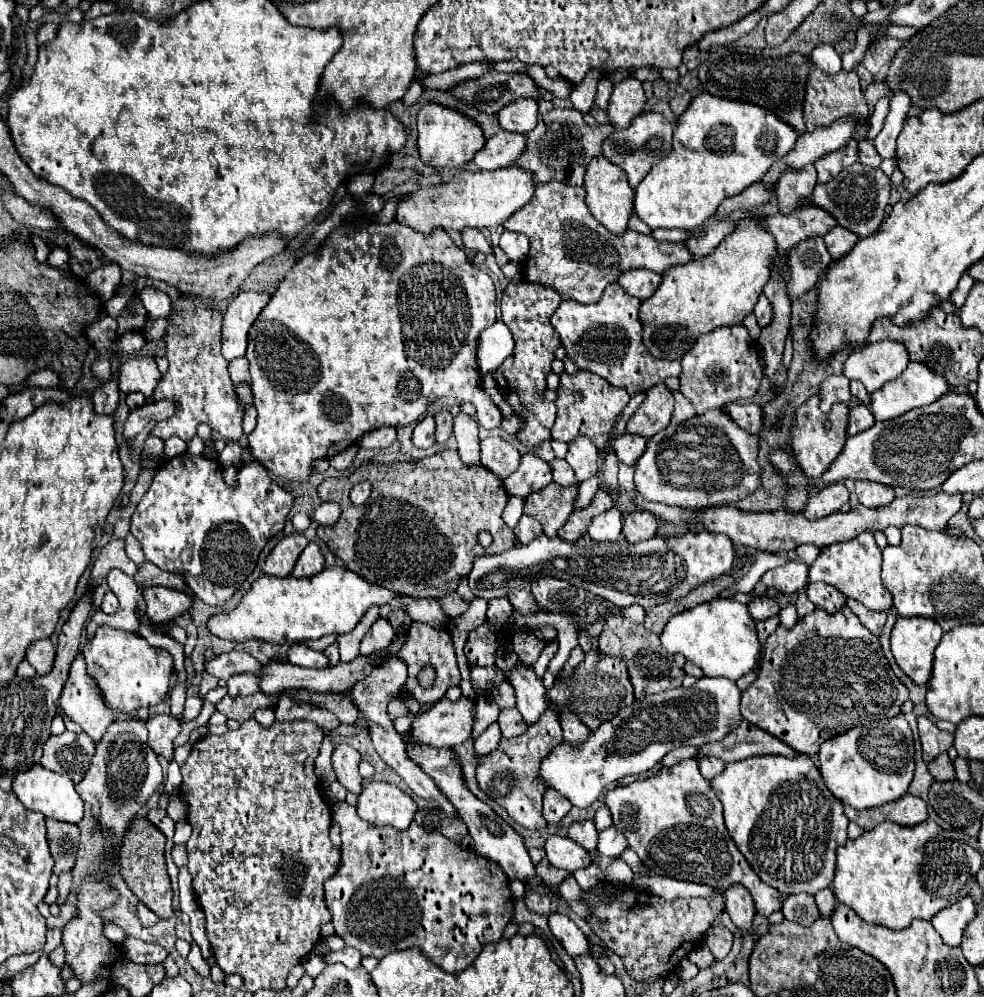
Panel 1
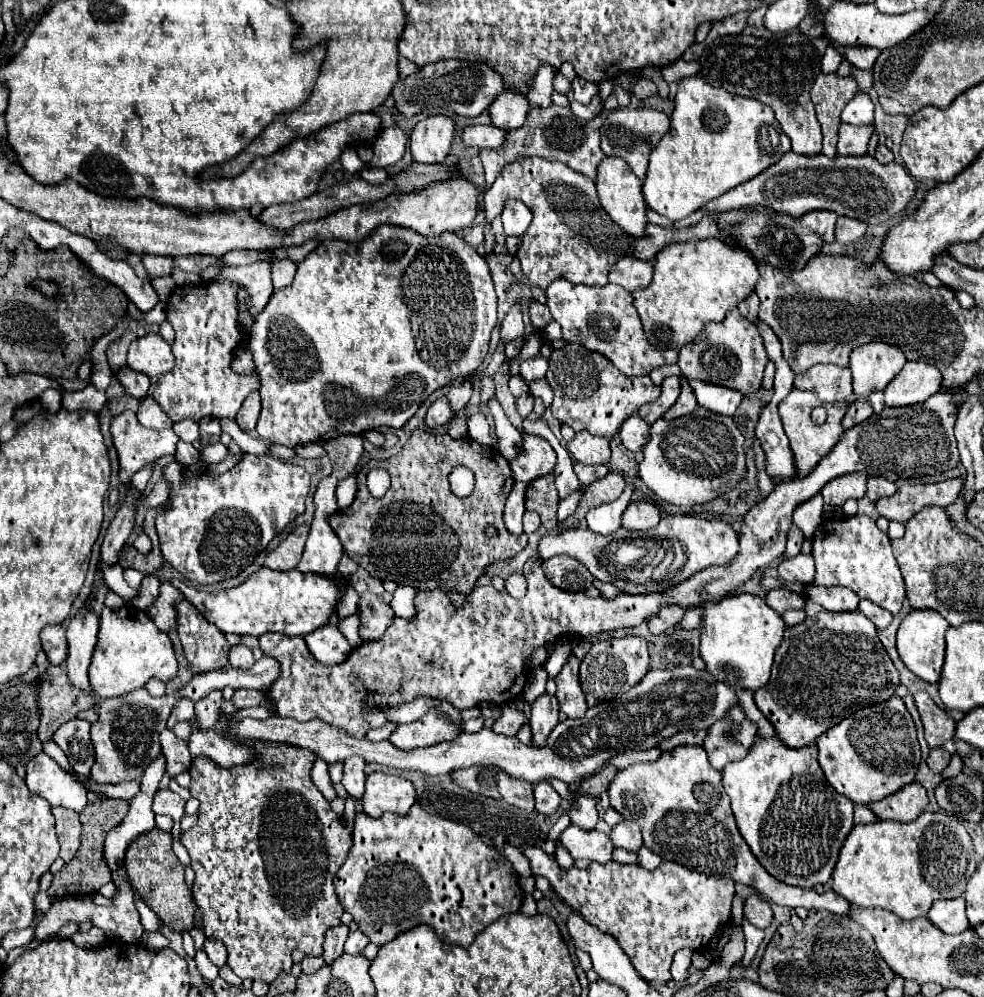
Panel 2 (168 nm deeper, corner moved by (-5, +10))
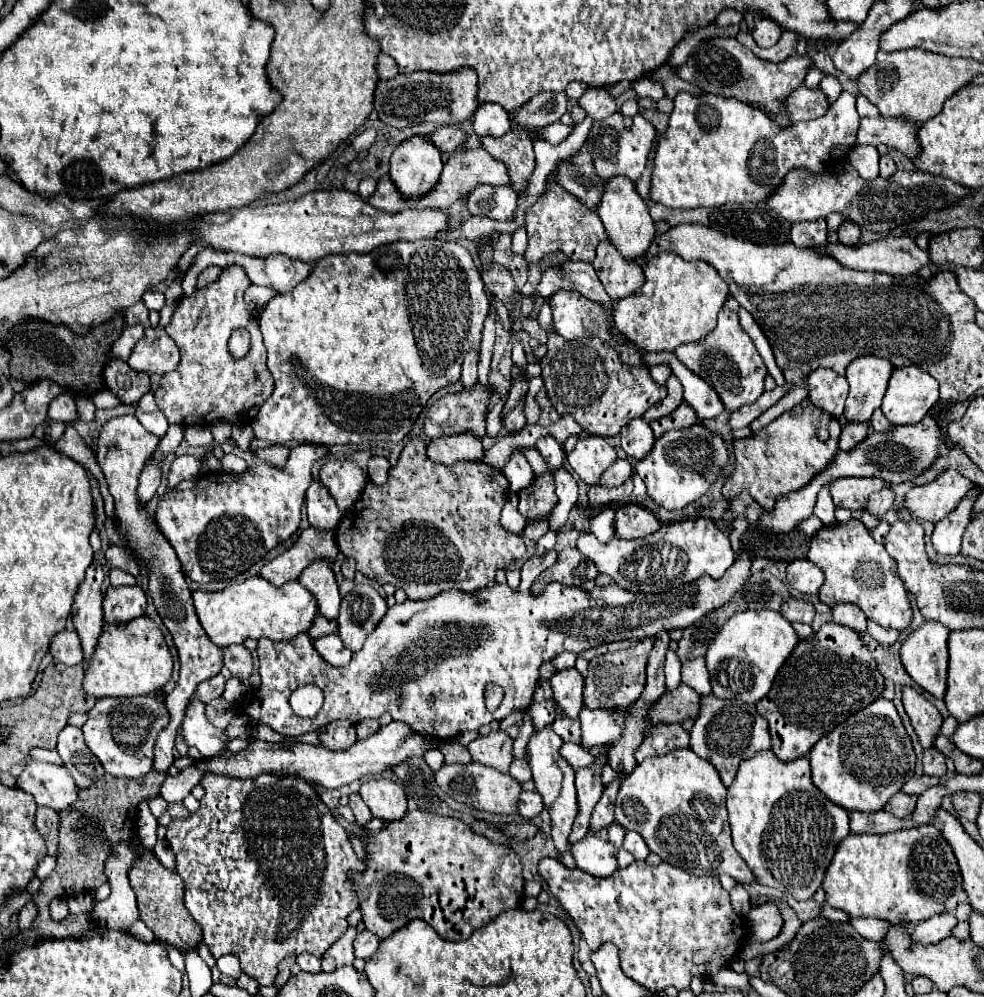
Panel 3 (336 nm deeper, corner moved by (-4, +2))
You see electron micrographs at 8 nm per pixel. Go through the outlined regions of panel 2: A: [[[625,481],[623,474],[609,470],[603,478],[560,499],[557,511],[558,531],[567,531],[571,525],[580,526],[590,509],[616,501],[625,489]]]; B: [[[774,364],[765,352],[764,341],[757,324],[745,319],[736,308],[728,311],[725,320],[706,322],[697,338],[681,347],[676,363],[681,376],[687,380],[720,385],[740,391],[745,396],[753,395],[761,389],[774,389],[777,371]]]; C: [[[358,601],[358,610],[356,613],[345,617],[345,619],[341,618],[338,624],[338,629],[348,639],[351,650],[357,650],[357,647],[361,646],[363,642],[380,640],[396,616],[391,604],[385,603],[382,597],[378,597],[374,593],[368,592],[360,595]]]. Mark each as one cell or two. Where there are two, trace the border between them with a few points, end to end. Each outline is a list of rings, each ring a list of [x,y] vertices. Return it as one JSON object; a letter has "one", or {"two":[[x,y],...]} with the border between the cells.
{"A":{"two":[[584,487],[583,494],[576,508],[558,524]]},"B":{"two":[[770,360],[762,370],[763,375],[760,380],[762,388]]},"C":{"two":[[358,609],[360,620],[359,633],[364,641]]}}

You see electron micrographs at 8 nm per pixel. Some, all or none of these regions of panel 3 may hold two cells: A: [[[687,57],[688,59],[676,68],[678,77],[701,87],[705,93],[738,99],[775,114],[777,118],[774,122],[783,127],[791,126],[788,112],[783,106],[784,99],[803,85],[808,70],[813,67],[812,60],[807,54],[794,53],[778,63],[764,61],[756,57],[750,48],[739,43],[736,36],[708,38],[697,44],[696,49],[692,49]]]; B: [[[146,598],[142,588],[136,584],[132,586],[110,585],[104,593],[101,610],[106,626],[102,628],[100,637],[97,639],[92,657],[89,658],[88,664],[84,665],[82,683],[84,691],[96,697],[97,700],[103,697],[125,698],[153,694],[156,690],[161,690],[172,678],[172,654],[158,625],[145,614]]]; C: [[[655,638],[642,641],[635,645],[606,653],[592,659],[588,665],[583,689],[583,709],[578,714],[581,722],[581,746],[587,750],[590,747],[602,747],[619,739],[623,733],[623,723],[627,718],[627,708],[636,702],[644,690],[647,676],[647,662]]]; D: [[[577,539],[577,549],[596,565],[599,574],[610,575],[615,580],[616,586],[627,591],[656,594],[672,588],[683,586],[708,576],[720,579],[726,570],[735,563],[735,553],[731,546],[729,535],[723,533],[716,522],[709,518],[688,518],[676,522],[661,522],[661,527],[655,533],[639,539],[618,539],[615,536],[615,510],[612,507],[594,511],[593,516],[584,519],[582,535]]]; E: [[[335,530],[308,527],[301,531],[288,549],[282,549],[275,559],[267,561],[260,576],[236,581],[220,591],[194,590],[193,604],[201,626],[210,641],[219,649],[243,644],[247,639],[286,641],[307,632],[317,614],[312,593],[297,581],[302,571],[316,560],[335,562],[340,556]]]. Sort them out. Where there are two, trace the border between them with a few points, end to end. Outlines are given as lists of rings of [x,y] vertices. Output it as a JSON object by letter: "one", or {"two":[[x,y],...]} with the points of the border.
{"A":"one","B":{"two":[[144,614],[125,624],[106,625]]},"C":{"two":[[583,706],[585,705],[590,709],[603,707],[608,709],[626,708]]},"D":{"two":[[582,531],[591,532],[601,542],[606,542],[615,536]]},"E":{"two":[[260,576],[275,585],[280,585],[290,580],[296,581]]}}

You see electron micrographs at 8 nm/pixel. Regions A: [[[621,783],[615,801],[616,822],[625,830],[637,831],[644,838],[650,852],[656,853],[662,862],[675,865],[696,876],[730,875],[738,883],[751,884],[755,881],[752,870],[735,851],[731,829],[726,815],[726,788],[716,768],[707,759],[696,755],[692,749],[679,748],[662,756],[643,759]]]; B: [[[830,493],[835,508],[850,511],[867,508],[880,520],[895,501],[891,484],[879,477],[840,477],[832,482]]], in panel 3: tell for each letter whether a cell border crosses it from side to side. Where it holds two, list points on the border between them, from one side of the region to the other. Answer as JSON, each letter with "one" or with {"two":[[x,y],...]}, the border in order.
{"A":"one","B":{"two":[[889,484],[875,491],[868,498],[867,507]]}}

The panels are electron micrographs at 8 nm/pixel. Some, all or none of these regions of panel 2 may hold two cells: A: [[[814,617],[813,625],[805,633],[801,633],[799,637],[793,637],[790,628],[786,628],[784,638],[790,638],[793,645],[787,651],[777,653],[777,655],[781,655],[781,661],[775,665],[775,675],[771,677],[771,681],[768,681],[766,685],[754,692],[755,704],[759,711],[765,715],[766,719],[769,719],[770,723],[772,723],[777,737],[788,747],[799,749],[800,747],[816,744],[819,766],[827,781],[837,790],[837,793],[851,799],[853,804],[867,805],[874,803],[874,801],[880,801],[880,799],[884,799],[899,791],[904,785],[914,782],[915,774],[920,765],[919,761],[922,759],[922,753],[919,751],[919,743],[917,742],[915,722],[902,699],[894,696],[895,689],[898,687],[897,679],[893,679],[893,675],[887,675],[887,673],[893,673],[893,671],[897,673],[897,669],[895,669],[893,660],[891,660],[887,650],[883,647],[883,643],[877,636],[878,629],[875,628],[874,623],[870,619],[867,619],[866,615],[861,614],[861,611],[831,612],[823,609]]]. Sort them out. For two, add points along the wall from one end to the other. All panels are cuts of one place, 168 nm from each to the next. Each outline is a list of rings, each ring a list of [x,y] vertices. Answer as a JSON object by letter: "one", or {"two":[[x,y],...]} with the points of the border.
{"A":{"two":[[893,696],[860,708],[843,718],[825,730],[816,739],[816,743]]}}

